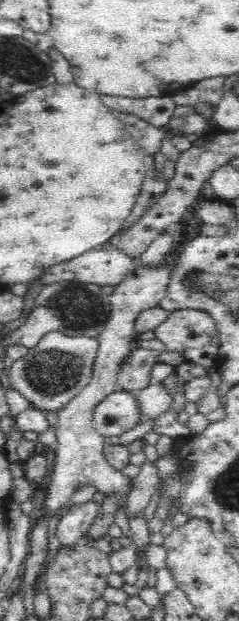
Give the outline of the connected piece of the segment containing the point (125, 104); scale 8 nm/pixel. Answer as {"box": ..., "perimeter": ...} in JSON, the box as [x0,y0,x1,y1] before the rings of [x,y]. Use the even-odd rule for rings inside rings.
{"box":[100,94,176,127],"perimeter":[[[100,94],[103,104],[111,111],[135,114],[155,127],[169,126],[176,104],[172,96],[148,98],[123,97]]]}

